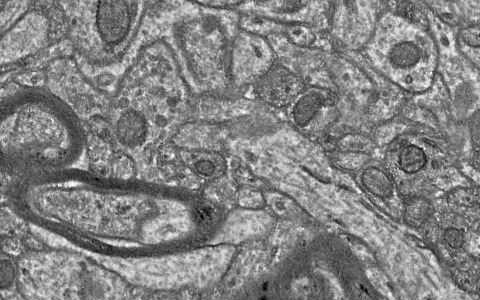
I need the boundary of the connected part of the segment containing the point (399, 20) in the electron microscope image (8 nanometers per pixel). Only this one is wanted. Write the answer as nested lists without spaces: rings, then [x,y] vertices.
[[[392,12],[380,14],[371,39],[361,51],[375,70],[408,94],[422,93],[432,85],[438,61],[436,43],[428,30],[409,18]]]

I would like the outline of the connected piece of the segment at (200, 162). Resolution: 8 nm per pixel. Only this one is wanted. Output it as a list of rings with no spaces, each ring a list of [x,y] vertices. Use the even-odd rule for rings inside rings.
[[[178,149],[178,161],[189,167],[202,181],[202,185],[226,173],[227,156],[203,150]]]

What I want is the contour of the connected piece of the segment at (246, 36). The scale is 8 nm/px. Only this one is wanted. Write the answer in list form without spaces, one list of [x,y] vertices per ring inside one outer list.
[[[240,29],[230,48],[232,83],[240,88],[251,88],[274,64],[276,58],[267,40]]]

